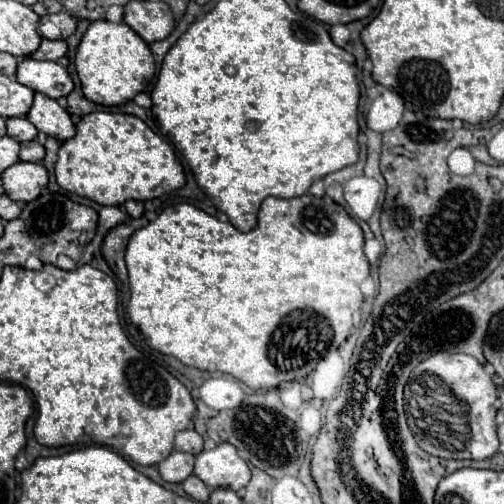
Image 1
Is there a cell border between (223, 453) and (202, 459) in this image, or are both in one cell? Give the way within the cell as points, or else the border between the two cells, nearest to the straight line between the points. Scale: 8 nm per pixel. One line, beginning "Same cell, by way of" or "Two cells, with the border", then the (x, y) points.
Same cell, by way of (213, 457)

